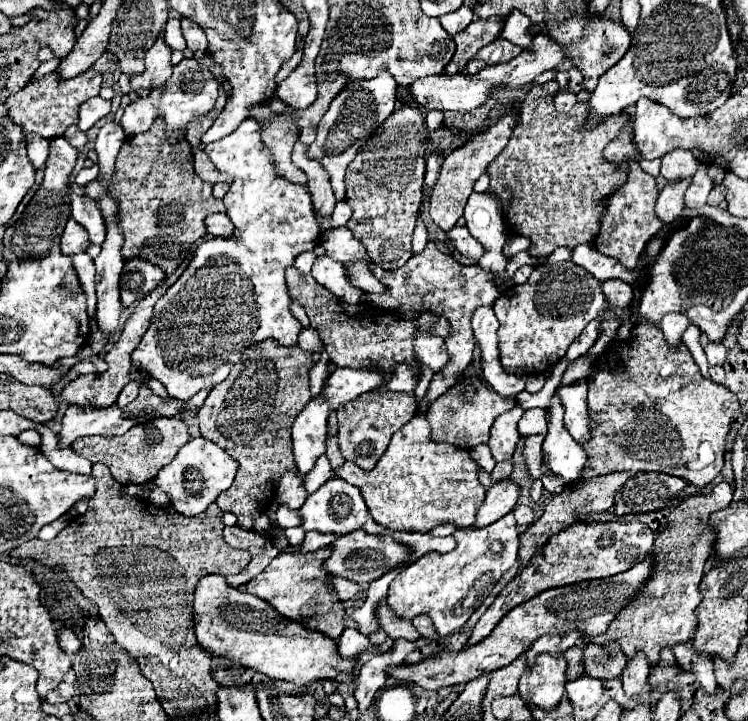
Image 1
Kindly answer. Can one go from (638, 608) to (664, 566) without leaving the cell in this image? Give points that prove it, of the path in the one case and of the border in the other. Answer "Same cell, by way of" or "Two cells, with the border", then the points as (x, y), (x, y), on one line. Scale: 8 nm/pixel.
Same cell, by way of (653, 587)

